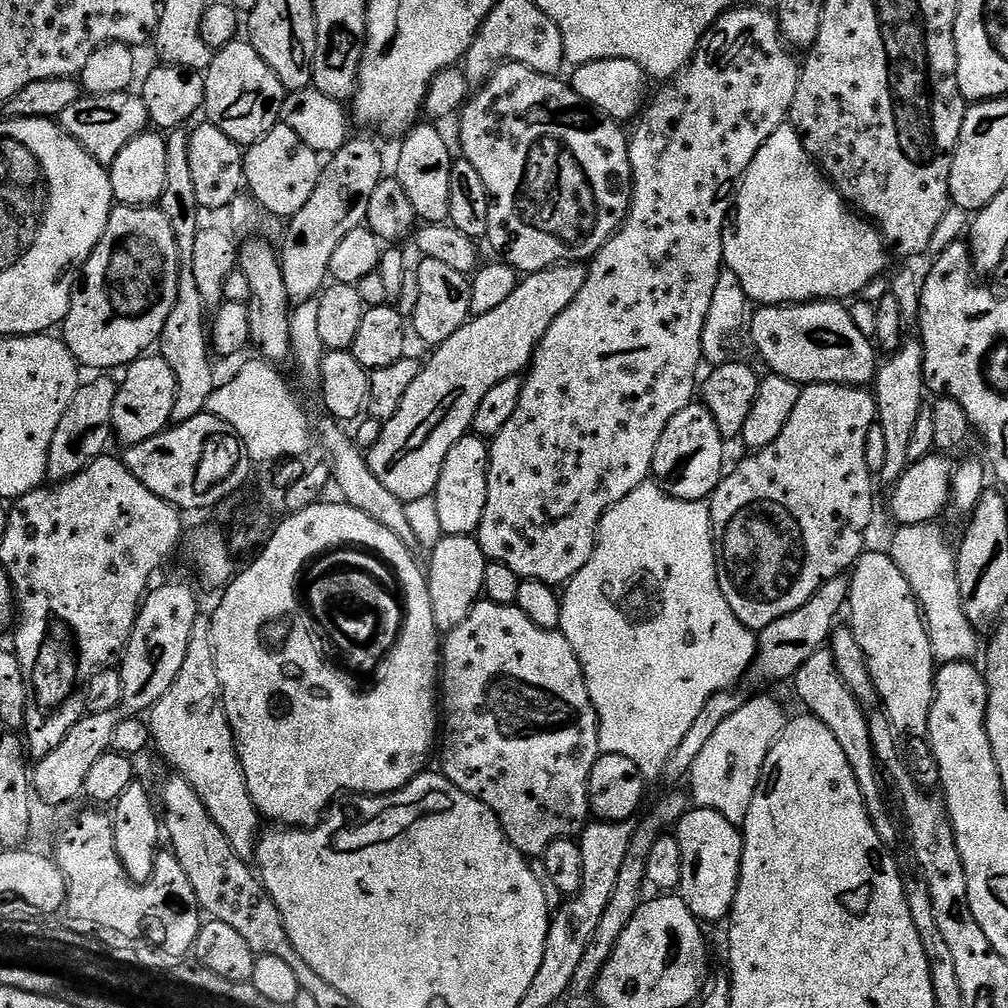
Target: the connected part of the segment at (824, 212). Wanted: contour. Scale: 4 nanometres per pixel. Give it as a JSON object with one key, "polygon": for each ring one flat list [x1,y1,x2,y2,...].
{"polygon":[[791,123,785,124,754,154,754,162,744,172,744,178,738,185,738,191,734,196,734,207,730,213,730,219,724,229,724,264,727,271,738,276,738,281,742,284,742,290,745,291,747,299,760,306,783,306,786,304,807,304,813,300,835,300,837,302,847,301,847,296,859,297,865,286,874,278,885,275,884,267,888,264,888,252,886,241,880,234,879,228,869,222,863,215,857,214,850,207,847,200,841,196,836,185,824,175,818,167,815,160,808,155,808,152,802,146,802,138]]}

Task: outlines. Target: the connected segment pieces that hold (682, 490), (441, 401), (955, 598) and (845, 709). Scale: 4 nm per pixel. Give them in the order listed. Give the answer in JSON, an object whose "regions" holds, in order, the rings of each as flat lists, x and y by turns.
{"regions":[[[703,402,690,403,686,410,678,410,678,414,670,418,670,426,662,430,658,450,654,450,651,475,655,483,674,498,707,501,726,475,724,447,726,441,718,430,718,422,714,422,714,414,710,414]],[[565,262,557,264,554,268,547,268,541,272,533,272,525,275,519,281,514,290,514,294,510,294,510,298,506,298,506,302,502,302,502,306,490,310,490,314,482,314,481,316,472,316,468,323,463,324,450,338,446,338,446,342,442,342,435,349,436,352,421,367,418,378,414,378,410,390,406,390,406,398,402,398,402,402,398,406,398,410,394,414,394,418,383,421,381,436,375,445,367,449,368,465,370,470,374,470,374,474,378,477,378,482,382,482,382,486,386,486,386,490,390,490,394,494,394,498,405,502,414,498,426,498,433,495,438,486,438,478,442,474,442,462,446,462,446,454,450,454,450,450,454,450,454,442,458,442,464,436,469,435,472,423,474,422,474,413,478,411,478,402,482,402,482,398,486,398,486,394,494,386,498,386,498,382,502,382,511,376,520,376,531,365,532,356,536,353,536,348,540,345,540,339,546,334,546,330,550,330,550,326,554,322,554,318,558,318,558,314,562,314,562,310,566,310,566,306,570,306,570,302,574,302,574,298,578,294,578,290,582,290,582,286,588,277,588,269,580,262]],[[939,523,901,524,892,536,890,555,892,561,906,574,910,590,914,590,920,604,920,613,924,616,924,625,928,628,932,659,937,665,953,664,959,660,965,662,977,655,978,634,962,610,962,590,958,590,958,570,956,569,957,549,948,545]],[[827,647,818,650,818,654,810,654,802,670,794,677,796,684,796,696,805,704,807,711,816,716,825,724,830,726,830,734,838,738,838,746,842,746,842,751,846,753,846,762,850,762,850,770,854,770,854,778,858,778,858,786,862,790,862,798,866,810,870,814,870,822,874,830,878,830,878,838,889,846,901,843,902,828,892,817,892,812,888,809,888,800,884,797,884,788,880,785,882,769,874,754,874,746,870,742,870,726,865,709,860,707,860,703,850,694,846,682,842,682,842,674,838,674,838,666,834,664,834,654]]]}

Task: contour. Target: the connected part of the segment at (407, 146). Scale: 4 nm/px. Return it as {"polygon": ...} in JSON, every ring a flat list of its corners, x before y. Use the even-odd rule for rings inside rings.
{"polygon":[[432,122,417,123,399,141,400,153,396,156,394,179,402,186,402,190,406,190,410,206,414,206,417,217,424,224,445,223,450,214,450,170,454,163,454,152,452,156,447,138,436,128,439,127]]}

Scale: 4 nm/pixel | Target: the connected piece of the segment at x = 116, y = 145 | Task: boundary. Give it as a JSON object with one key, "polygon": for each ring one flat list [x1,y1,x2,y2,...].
{"polygon":[[129,90,118,94,81,95,80,100,74,102,74,106,62,110,58,123,99,164,111,166,114,158,122,154,122,146,126,146,126,142,130,142,135,136,142,135,150,124,143,95,136,93,135,96,134,93,135,91]]}

